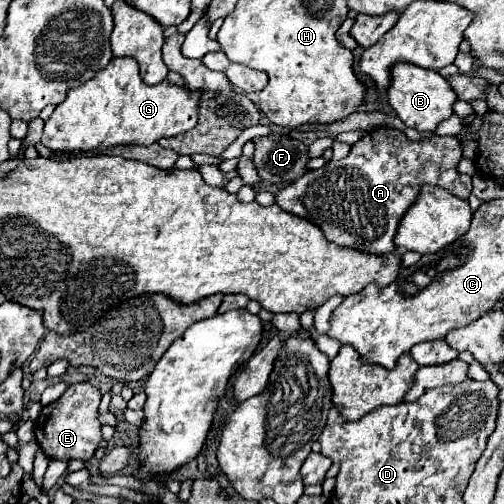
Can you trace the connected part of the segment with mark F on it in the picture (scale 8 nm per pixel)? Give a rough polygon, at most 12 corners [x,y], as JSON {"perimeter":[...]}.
{"perimeter":[[289,135],[255,137],[263,181],[289,185],[307,173],[307,145]]}

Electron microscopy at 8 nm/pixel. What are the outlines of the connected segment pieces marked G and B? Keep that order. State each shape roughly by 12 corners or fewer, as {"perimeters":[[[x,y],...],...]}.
{"perimeters":[[[131,57],[71,89],[41,143],[149,147],[195,127],[199,91]],[[391,69],[389,105],[419,133],[453,115],[455,91],[437,71]]]}

